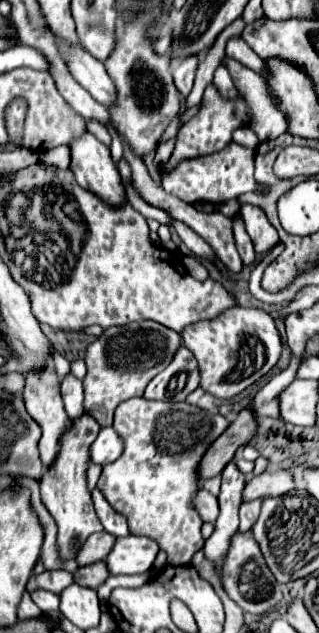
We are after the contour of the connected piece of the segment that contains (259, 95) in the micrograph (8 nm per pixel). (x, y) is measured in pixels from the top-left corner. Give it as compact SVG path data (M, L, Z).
M224 59L232 81L236 85L236 89L240 89L250 107L252 107L252 121L250 121L250 129L256 131L256 135L260 137L260 141L268 141L268 139L276 139L278 135L288 131L288 115L278 107L274 95L269 92L266 79L262 75L258 75L256 71L244 67L242 63L236 65L234 59Z

